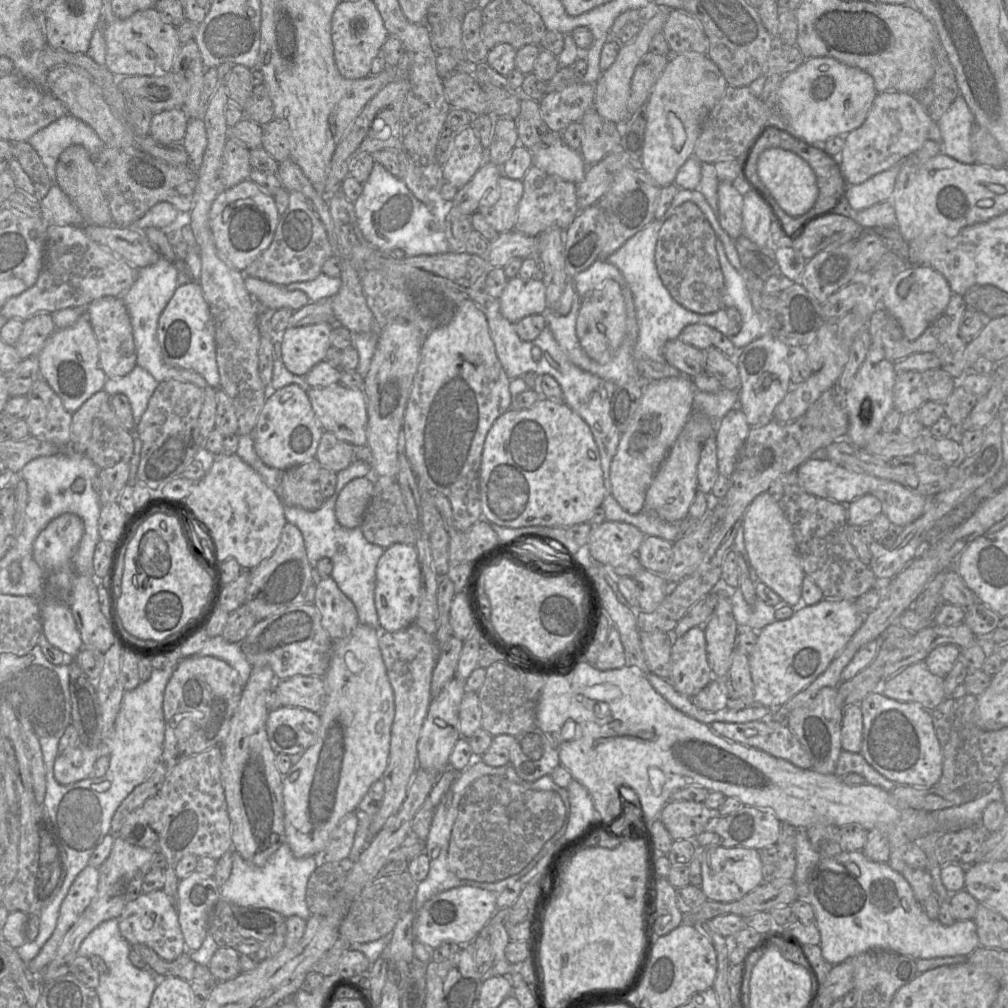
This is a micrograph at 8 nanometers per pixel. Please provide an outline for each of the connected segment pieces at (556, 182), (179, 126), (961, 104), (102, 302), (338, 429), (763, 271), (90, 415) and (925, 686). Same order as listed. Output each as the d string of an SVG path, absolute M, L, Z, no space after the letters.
M533 164L522 182L523 195L518 206L515 230L530 236L537 236L551 227L566 230L579 214L576 198L577 184L548 174Z
M175 108L153 114L150 134L154 139L164 142L182 142L189 117L183 109Z
M960 94L937 123L942 137L941 153L963 164L975 163L971 136L976 121Z
M105 296L86 307L99 348L100 366L107 378L123 377L137 365L133 330L128 310L121 297Z
M341 383L326 387L311 387L307 391L312 409L324 429L333 433L355 449L367 444L368 415L366 398L362 389L348 388Z
M741 235L735 239L735 247L743 270L746 271L750 279L766 281L771 276L782 277L774 246L762 247Z
M103 389L93 394L72 414L70 445L78 453L86 454L91 437L92 423L104 403L110 403L111 396Z
M925 661L907 666L884 680L880 691L888 698L915 702L928 711L947 698L944 678L932 674Z

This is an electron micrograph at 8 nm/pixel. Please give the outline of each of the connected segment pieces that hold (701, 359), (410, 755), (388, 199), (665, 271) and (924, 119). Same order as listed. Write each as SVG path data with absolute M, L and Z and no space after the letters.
M679 339L668 341L663 348L666 361L677 368L682 376L692 379L705 371L706 350L695 348Z
M415 623L397 632L380 631L379 647L394 692L395 716L391 729L389 761L382 776L385 794L380 810L371 817L369 831L372 836L376 836L398 813L418 769L418 741L432 701L432 674L440 653L435 635L426 633Z
M374 162L362 192L354 202L357 223L364 238L382 251L399 248L406 256L435 255L450 250L444 219L438 219L426 204L418 200L406 184L378 162Z
M685 202L662 225L655 251L658 274L676 302L698 314L712 314L723 307L725 294L724 275L716 250L717 235L707 217L693 202Z
M896 91L878 93L864 123L845 136L843 149L837 157L840 172L847 185L861 184L915 154L928 140L928 131L932 123L934 121L913 95Z

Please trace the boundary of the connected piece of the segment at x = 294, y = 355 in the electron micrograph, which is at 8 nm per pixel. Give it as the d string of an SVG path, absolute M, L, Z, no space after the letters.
M325 322L300 327L289 326L279 337L281 361L287 370L305 377L316 364L324 361L331 346L332 327L332 324Z

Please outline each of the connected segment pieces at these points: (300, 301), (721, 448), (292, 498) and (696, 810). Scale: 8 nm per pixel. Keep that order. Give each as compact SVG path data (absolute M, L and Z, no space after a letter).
M245 276L244 284L249 294L267 310L288 308L297 311L310 302L308 296L301 290L289 291L285 286L255 277Z
M741 409L731 410L718 423L716 432L718 471L720 475L730 478L751 427Z
M313 458L281 473L283 504L307 511L318 510L325 502L319 483L321 465Z
M687 800L669 801L657 815L671 838L693 840L704 830L712 817L711 811L704 802Z

